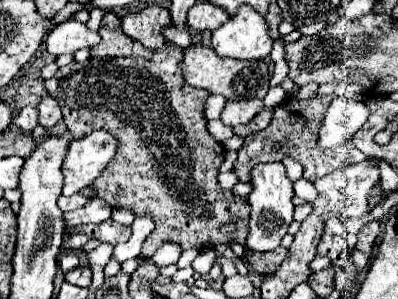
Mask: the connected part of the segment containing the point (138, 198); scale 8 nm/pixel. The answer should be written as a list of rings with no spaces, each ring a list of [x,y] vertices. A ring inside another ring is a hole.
[[[166,43],[162,49],[154,51],[152,59],[142,57],[106,57],[106,59],[94,59],[90,57],[84,63],[70,63],[66,67],[60,67],[58,73],[44,83],[50,97],[58,101],[62,107],[64,123],[72,137],[88,135],[94,129],[106,129],[118,139],[118,159],[102,171],[102,175],[92,183],[96,189],[96,197],[104,199],[110,207],[128,207],[134,211],[136,217],[148,215],[154,221],[154,231],[148,235],[148,239],[142,245],[142,255],[152,257],[154,251],[164,243],[176,243],[182,251],[186,249],[206,249],[216,247],[218,243],[224,243],[226,237],[220,233],[222,223],[234,221],[238,225],[238,233],[232,237],[244,247],[242,261],[256,273],[274,273],[286,259],[288,249],[276,247],[268,253],[258,253],[246,247],[248,237],[248,215],[250,205],[244,197],[234,195],[232,191],[226,191],[218,185],[216,175],[218,167],[224,159],[224,147],[220,141],[216,141],[208,133],[208,119],[204,115],[204,103],[210,97],[208,91],[194,89],[184,83],[182,79],[182,49],[174,43]]]

